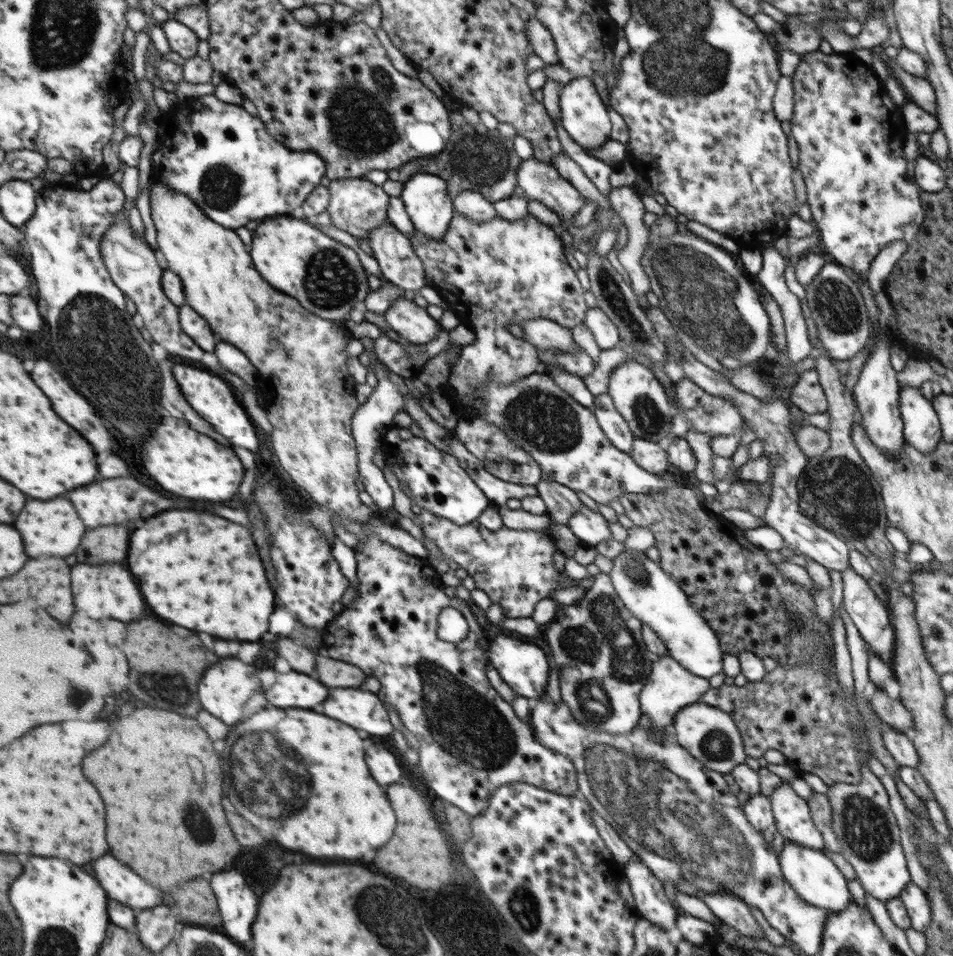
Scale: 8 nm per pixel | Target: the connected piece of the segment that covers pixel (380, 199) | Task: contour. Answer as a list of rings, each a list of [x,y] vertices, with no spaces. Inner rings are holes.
[[[365,178],[332,179],[328,190],[330,192],[330,205],[328,205],[326,212],[330,215],[332,224],[337,228],[346,230],[354,238],[367,240],[368,233],[388,219],[387,209],[390,197],[380,186],[376,186]]]

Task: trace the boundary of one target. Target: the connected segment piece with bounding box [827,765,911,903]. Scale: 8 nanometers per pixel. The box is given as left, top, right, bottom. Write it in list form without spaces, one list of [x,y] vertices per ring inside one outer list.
[[[864,765],[858,784],[829,785],[827,798],[832,809],[832,828],[841,844],[842,856],[852,864],[863,890],[882,902],[900,897],[910,873],[900,843],[900,828],[888,803],[888,793],[880,779]]]

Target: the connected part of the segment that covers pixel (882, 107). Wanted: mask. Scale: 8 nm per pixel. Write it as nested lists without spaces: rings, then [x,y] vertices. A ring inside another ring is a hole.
[[[819,50],[808,52],[801,55],[800,64],[791,75],[793,80],[794,108],[792,118],[789,120],[792,123],[792,136],[798,143],[800,149],[799,169],[804,177],[806,184],[806,192],[808,193],[808,202],[810,211],[812,211],[812,222],[820,235],[821,242],[826,248],[826,252],[834,258],[836,263],[852,269],[854,274],[859,274],[860,278],[867,272],[870,272],[872,260],[875,256],[890,242],[895,240],[903,240],[911,244],[915,240],[915,236],[921,229],[921,224],[924,222],[925,213],[923,202],[920,201],[922,190],[918,188],[918,184],[908,177],[908,161],[903,154],[904,139],[909,132],[906,128],[905,118],[903,117],[902,106],[896,105],[892,99],[886,94],[884,84],[876,75],[874,75],[869,58],[862,53],[849,51],[846,54],[830,53],[825,54]]]

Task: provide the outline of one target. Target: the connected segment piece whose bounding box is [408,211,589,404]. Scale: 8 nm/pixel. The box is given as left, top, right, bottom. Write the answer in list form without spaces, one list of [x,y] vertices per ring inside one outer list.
[[[455,211],[442,240],[429,239],[417,230],[408,238],[424,266],[426,280],[448,303],[448,308],[456,313],[460,324],[475,332],[473,343],[461,347],[457,363],[451,367],[449,376],[449,384],[455,389],[457,398],[466,404],[474,403],[483,382],[495,380],[500,384],[510,384],[539,371],[539,352],[524,338],[515,338],[506,328],[509,324],[521,326],[525,320],[535,318],[545,318],[569,329],[583,324],[589,309],[584,301],[585,290],[567,262],[562,237],[552,225],[542,223],[530,213],[515,221],[497,216],[488,222],[474,222]]]

